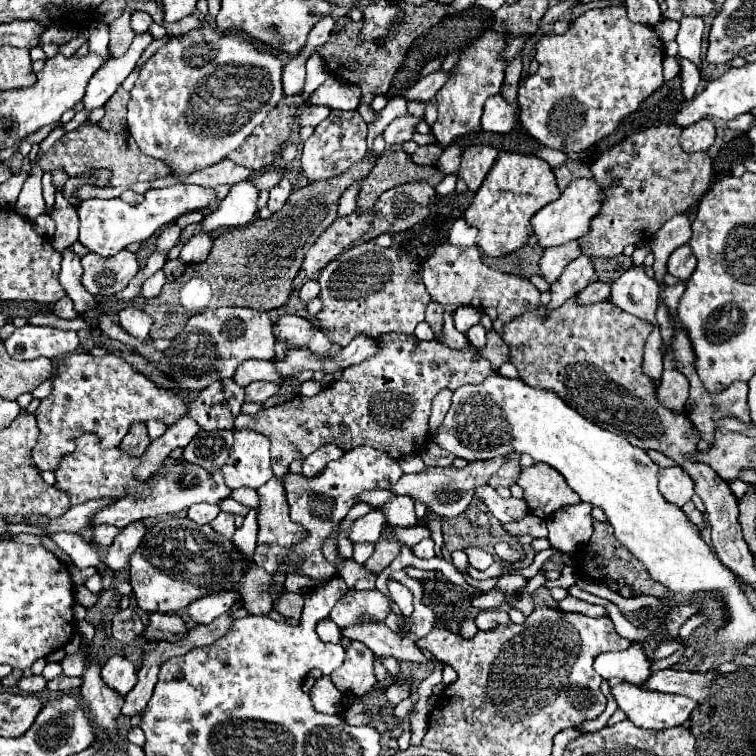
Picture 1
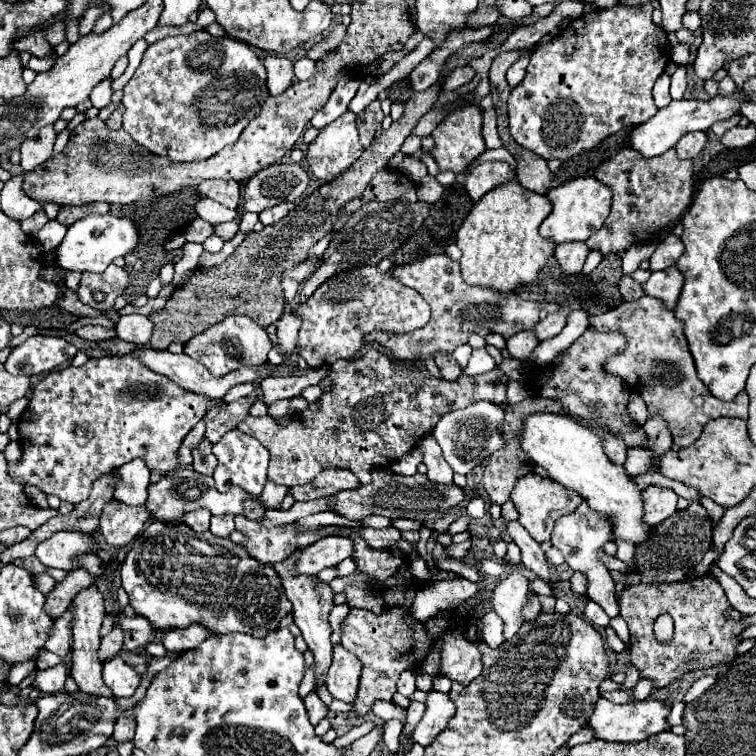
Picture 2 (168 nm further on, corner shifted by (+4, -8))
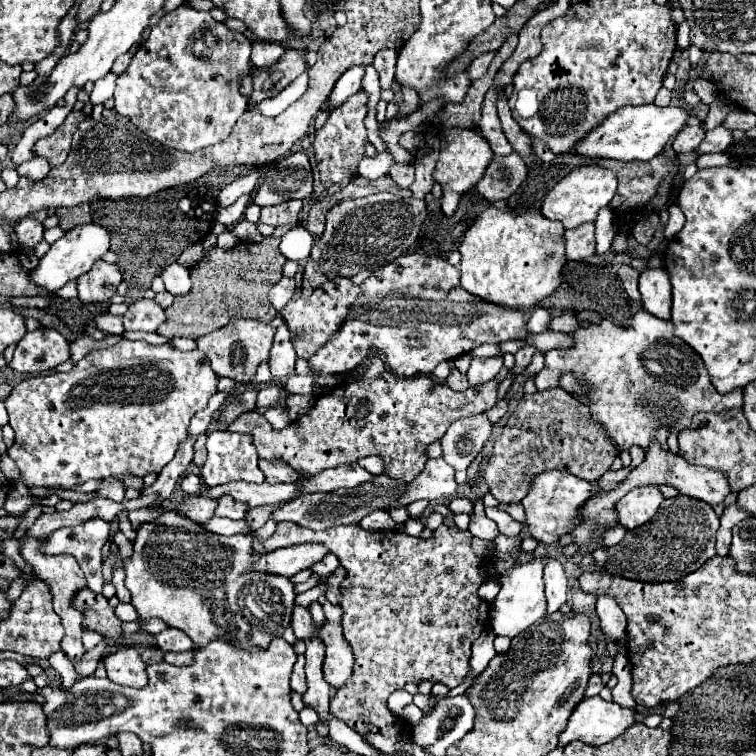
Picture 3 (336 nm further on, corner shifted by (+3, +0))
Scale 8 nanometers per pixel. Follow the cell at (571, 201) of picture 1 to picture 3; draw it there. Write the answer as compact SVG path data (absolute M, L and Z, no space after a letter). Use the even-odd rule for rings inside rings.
M590 164L572 170L564 176L546 196L542 204L542 214L550 220L558 220L564 228L578 228L584 222L594 222L600 208L604 208L616 194L616 176L608 168Z

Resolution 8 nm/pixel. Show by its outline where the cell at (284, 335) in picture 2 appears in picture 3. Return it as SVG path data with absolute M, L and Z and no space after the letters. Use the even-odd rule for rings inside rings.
M280 324L270 348L270 356L268 356L268 366L272 372L274 380L284 380L286 376L294 374L294 362L296 362L296 352L290 340L290 332L286 328L286 324Z

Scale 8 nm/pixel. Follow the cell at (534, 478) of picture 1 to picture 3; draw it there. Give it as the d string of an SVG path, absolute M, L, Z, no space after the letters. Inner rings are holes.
M550 470L550 472L538 474L532 482L528 496L522 500L530 534L542 544L558 542L564 534L568 534L580 522L580 508L594 492L596 492L596 484L584 482L562 470Z

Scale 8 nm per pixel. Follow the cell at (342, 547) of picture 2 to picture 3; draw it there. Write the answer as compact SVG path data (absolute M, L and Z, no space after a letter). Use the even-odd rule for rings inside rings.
M298 544L278 548L266 556L254 558L254 572L270 572L276 576L294 576L300 570L310 568L326 556L326 548L320 544Z

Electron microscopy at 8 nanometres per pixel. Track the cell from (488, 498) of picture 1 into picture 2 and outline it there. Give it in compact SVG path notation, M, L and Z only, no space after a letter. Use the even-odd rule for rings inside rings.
M507 520L505 522L505 528L509 532L509 536L513 538L513 542L521 548L523 552L523 558L521 562L531 568L537 576L549 580L551 578L551 568L549 568L549 562L545 558L545 554L541 552L539 544L529 536L529 532L525 532L525 528L517 522L517 520Z

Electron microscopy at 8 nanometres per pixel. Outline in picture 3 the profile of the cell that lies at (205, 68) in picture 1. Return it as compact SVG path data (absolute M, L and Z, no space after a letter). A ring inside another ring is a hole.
M182 4L160 18L148 40L144 40L132 56L128 68L118 76L114 108L120 116L128 116L130 122L152 140L158 140L168 148L196 152L222 142L232 132L232 126L248 106L248 98L238 92L238 74L248 74L250 68L250 40L244 34L216 22L208 12L198 12L192 6Z

